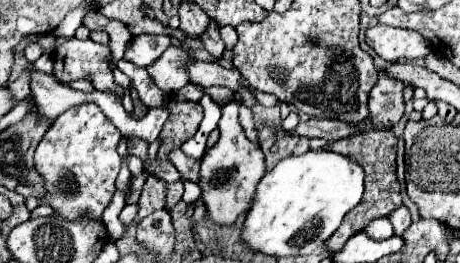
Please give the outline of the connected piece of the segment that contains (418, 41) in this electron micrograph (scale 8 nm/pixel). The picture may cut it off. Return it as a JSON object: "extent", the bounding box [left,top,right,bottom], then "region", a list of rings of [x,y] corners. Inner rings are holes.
{"extent":[365,25,431,61],"region":[[[375,25],[365,31],[367,45],[385,61],[411,61],[431,53],[431,45],[417,31]]]}

